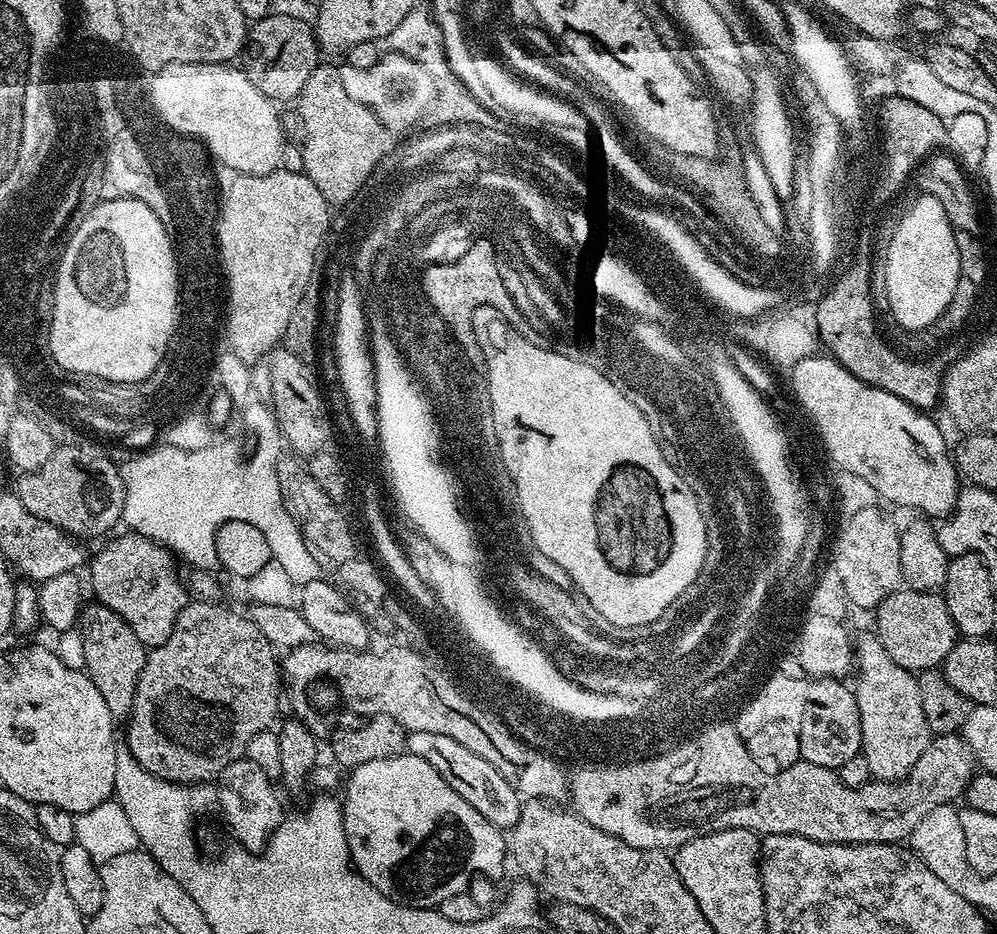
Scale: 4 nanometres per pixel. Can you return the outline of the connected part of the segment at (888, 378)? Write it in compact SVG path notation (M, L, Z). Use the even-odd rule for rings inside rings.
M850 266L845 267L842 271L840 277L837 278L836 281L832 284L832 289L830 287L815 301L814 304L814 327L819 336L819 343L823 345L826 349L827 355L831 356L832 359L837 360L846 370L850 370L850 374L854 374L854 378L858 378L862 382L866 382L870 386L874 386L878 390L886 390L890 394L894 394L894 398L902 398L906 403L910 406L914 406L915 408L919 408L921 410L932 410L932 407L939 405L941 403L940 399L940 389L944 383L944 373L950 363L949 357L944 356L934 356L938 354L932 354L932 357L929 360L922 360L926 358L912 358L916 360L907 360L906 357L903 356L900 352L895 352L894 349L891 348L890 345L887 344L886 341L883 340L882 337L876 333L876 317L877 313L874 311L874 307L872 305L870 288L872 287L873 281L870 279L870 272L854 272Z

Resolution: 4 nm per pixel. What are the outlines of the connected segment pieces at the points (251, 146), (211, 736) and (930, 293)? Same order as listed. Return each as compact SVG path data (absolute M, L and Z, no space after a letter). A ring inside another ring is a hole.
M231 63L170 67L156 80L155 100L170 129L197 138L207 148L213 161L221 160L226 167L233 168L233 173L241 176L265 176L281 167L286 141L280 116L272 105L275 104L273 97L262 94L262 90L250 82L243 67Z
M196 598L185 606L182 614L178 614L178 618L174 622L174 630L170 630L170 638L166 638L166 642L162 642L158 647L149 651L142 674L138 678L132 715L126 720L126 724L128 724L126 743L130 754L134 754L134 758L147 772L163 780L169 780L172 784L200 786L205 783L203 780L215 781L222 774L222 770L226 769L226 766L247 753L250 738L254 738L254 734L267 732L277 723L276 711L280 708L280 692L282 696L282 664L278 656L276 660L277 649L243 611L242 613L235 612L234 609L223 608L222 605L223 603L220 602Z
M923 194L917 197L896 220L899 232L896 232L888 261L882 264L882 272L893 277L888 288L889 311L912 334L929 329L943 314L954 298L959 278L958 249L955 246L957 230L937 198Z

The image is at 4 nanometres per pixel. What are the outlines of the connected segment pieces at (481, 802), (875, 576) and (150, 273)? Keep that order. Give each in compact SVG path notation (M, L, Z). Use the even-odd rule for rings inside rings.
M408 732L406 748L411 755L426 758L426 762L430 762L430 766L434 766L434 770L446 778L446 786L462 794L462 798L466 798L466 802L470 802L470 806L474 806L474 810L478 810L486 822L501 830L510 830L516 825L522 797L514 790L514 786L510 786L510 782L506 782L506 778L502 778L502 774L498 774L498 770L494 770L494 766L490 766L490 762L478 758L478 754L466 750L466 746L454 742L454 738L431 732Z
M871 506L854 514L852 523L844 529L837 544L837 563L840 575L848 586L852 599L859 601L862 610L874 610L890 594L902 587L902 566L899 557L901 529L879 506Z
M129 198L104 201L98 206L98 210L93 211L86 220L78 224L75 239L66 244L64 252L59 253L59 261L62 266L57 293L55 328L52 337L49 338L49 350L52 351L58 366L70 372L98 376L101 381L111 381L121 386L138 383L151 375L167 355L167 343L173 339L182 320L182 283L181 273L178 271L178 257L159 218L142 201Z

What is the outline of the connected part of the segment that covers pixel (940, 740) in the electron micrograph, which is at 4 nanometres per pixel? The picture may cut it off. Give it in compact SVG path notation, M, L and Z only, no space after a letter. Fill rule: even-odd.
M729 724L727 728L712 728L712 732L708 732L708 736L704 736L704 740L696 740L696 744L679 747L679 751L672 752L672 756L664 756L664 759L652 760L651 763L638 764L635 767L593 769L590 772L580 773L580 777L578 777L578 802L571 804L570 808L575 815L580 816L586 822L590 822L590 826L594 826L611 836L616 836L630 846L638 846L639 848L675 850L694 838L702 838L706 834L714 834L731 828L745 828L759 834L761 837L773 836L774 834L795 834L795 836L801 836L802 838L810 838L814 842L826 842L827 844L900 844L911 837L914 826L918 826L918 822L922 822L922 818L926 818L926 814L930 814L930 810L935 810L937 806L943 804L952 804L956 802L959 796L961 799L967 793L968 786L971 784L977 768L976 759L972 757L970 746L964 740L963 735L936 736L929 739L926 750L922 750L922 758L918 758L918 762L908 772L907 776L891 782L873 778L860 788L851 788L846 786L846 782L842 782L839 771L826 766L814 766L814 762L806 762L801 759L788 768L781 768L776 771L769 770L748 753L735 727Z

